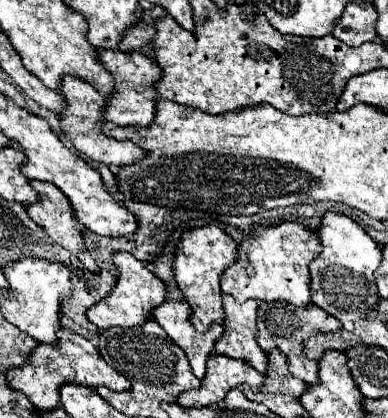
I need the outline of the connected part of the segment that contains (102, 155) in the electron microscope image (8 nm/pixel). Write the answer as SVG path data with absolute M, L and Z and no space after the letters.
M66 76L62 80L62 94L68 102L68 108L60 116L60 124L62 124L64 132L70 136L76 150L90 156L96 162L102 162L102 164L114 166L114 168L130 166L130 164L142 160L144 152L134 142L120 142L120 140L114 140L114 138L104 134L104 130L102 130L104 124L106 124L104 112L106 112L106 104L108 104L106 96L100 96L96 88L92 88L84 80L78 80L78 78L72 78L72 76Z

